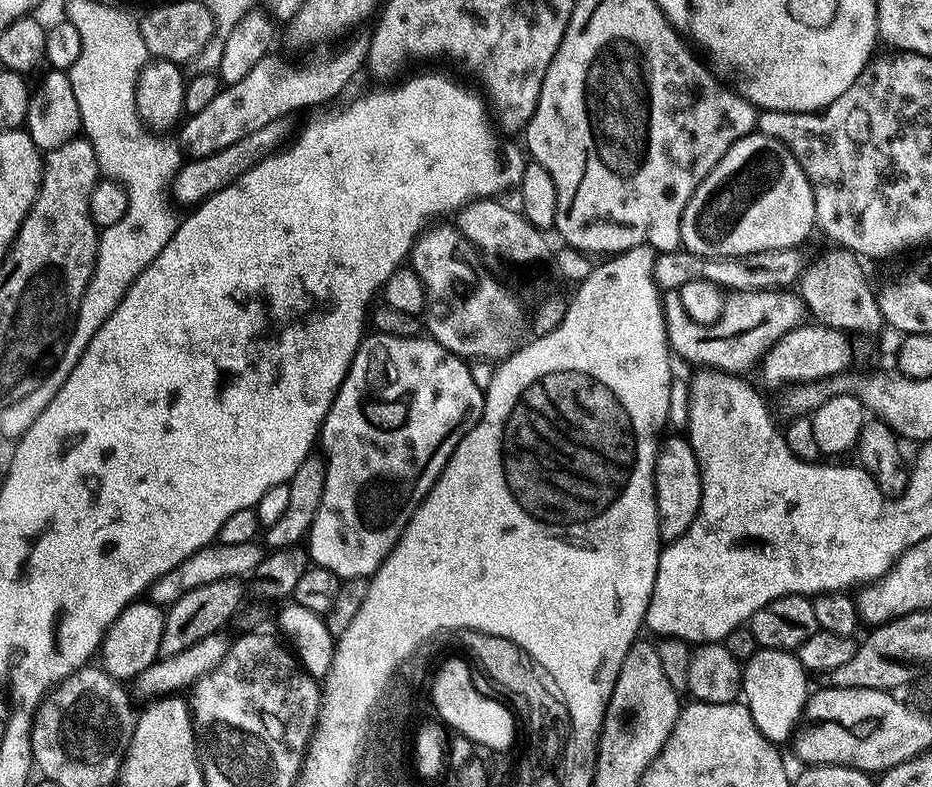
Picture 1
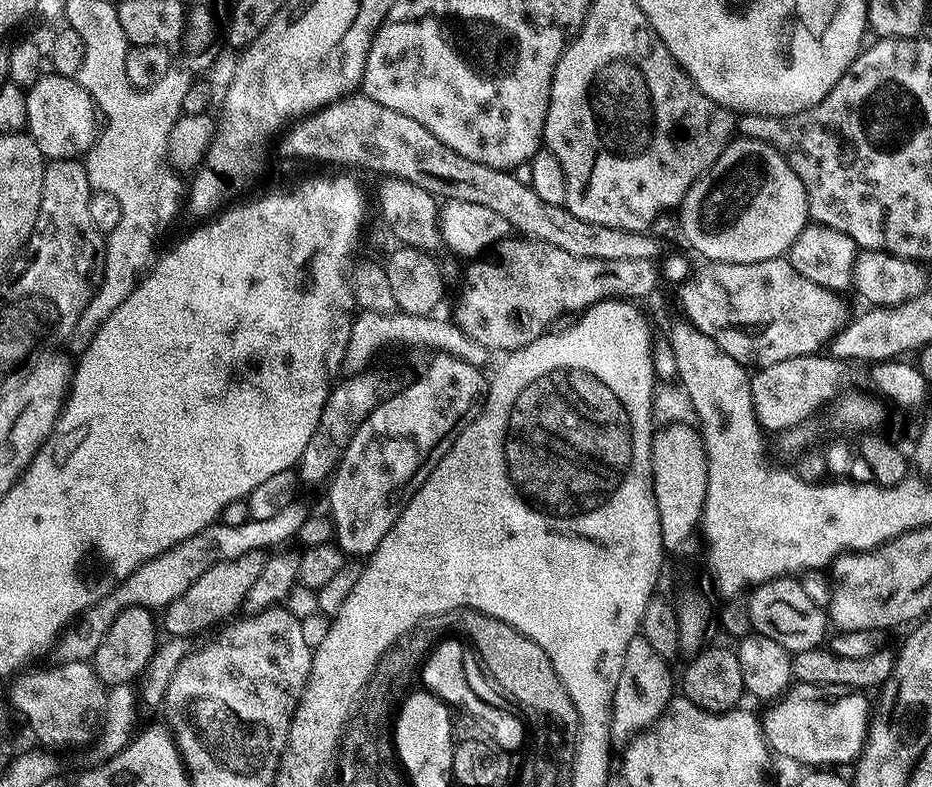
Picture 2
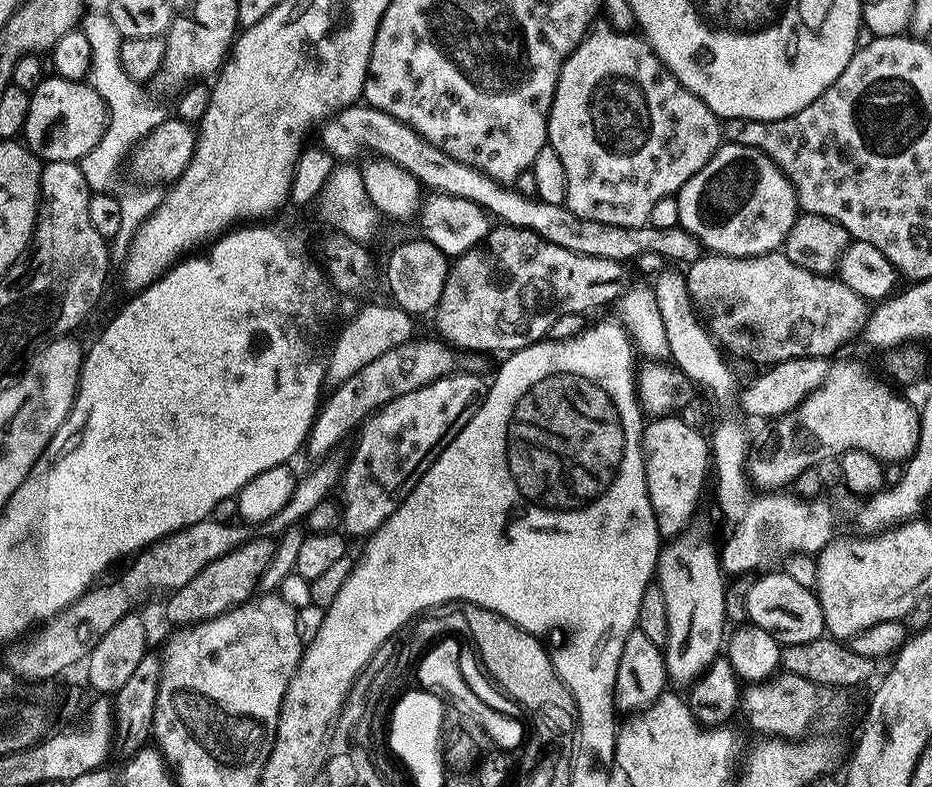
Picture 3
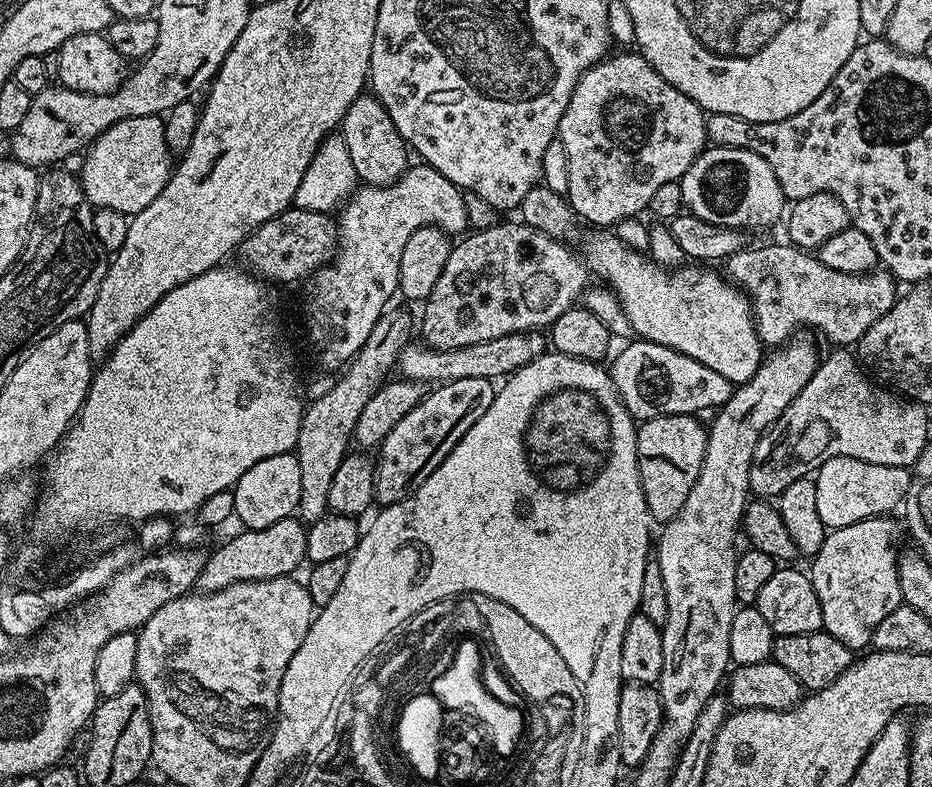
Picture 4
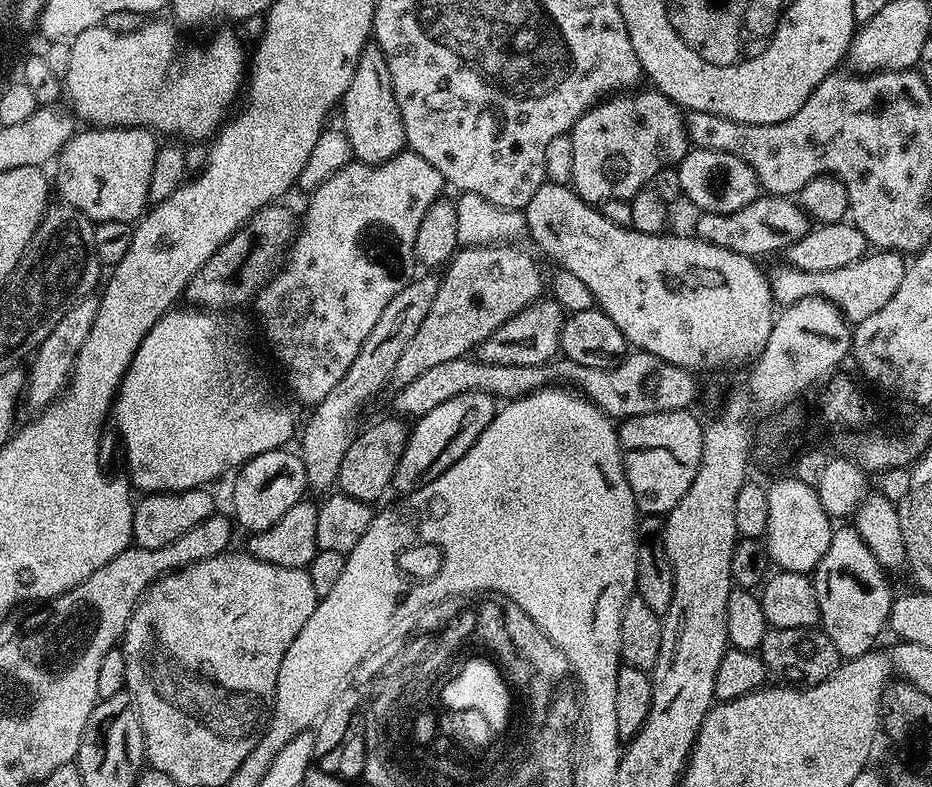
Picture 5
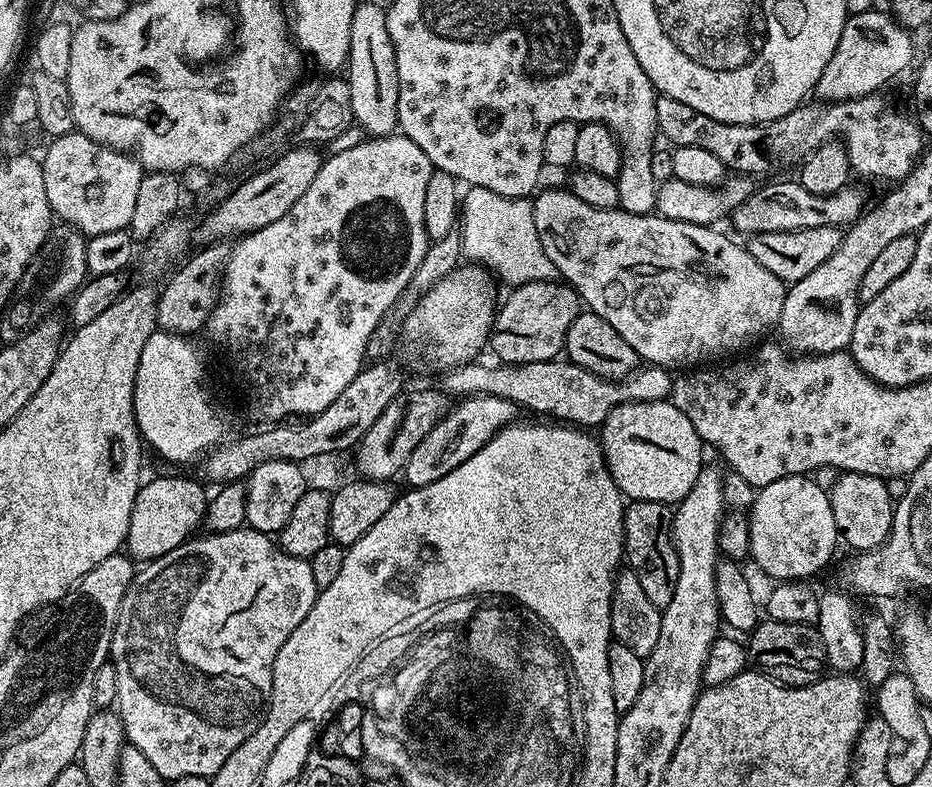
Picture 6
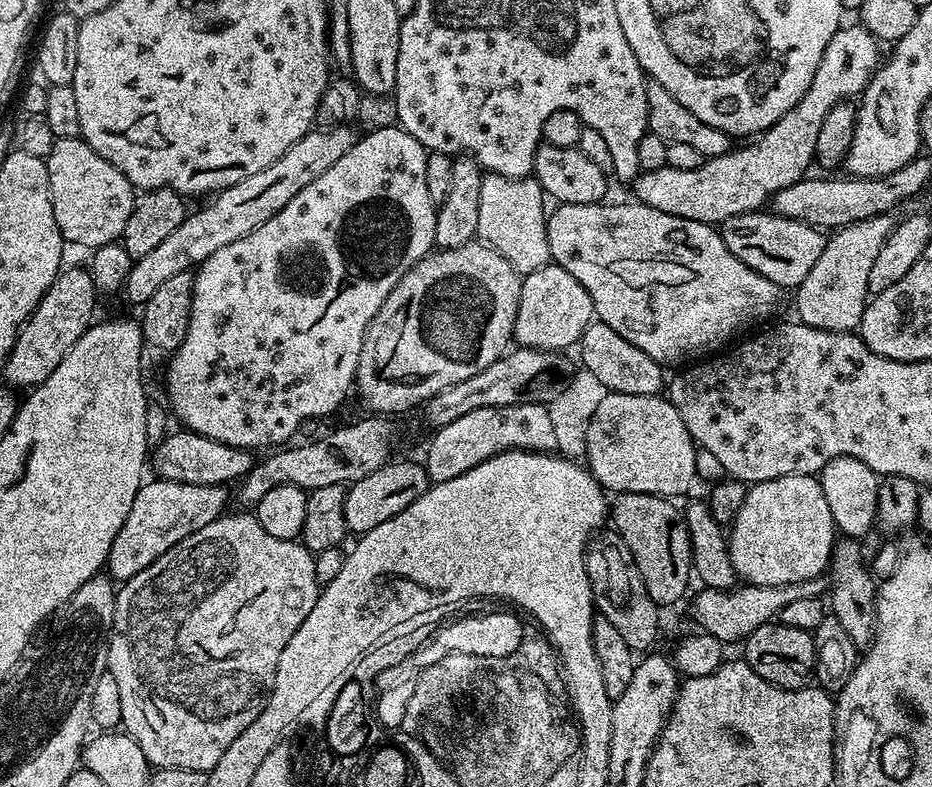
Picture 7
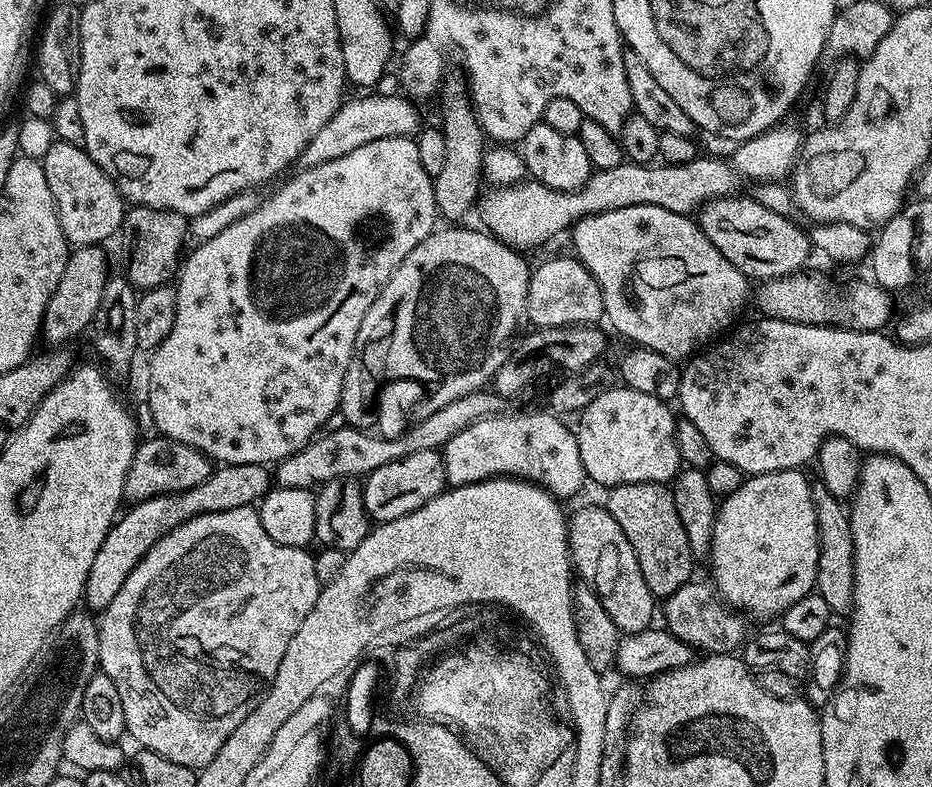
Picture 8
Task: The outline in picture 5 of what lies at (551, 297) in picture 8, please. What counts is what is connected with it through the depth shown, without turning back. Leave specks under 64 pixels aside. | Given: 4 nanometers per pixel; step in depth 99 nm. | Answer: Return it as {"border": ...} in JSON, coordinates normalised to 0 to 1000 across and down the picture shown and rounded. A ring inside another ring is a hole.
{"border":[[[580,379],[556,394],[552,404],[547,404],[526,429],[521,429],[513,440],[513,452],[521,463],[539,465],[569,465],[570,463],[587,463],[601,447],[601,426],[607,405],[607,396],[592,379]]]}

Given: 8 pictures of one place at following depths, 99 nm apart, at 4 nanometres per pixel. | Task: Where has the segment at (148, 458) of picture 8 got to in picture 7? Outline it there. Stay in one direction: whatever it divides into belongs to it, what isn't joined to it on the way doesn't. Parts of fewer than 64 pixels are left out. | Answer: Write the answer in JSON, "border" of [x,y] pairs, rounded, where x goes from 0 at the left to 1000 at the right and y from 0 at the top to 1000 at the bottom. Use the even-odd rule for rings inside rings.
{"border":[[[192,546],[186,554],[180,554],[172,565],[164,568],[161,574],[161,595],[174,610],[200,612],[208,618],[248,616],[256,612],[273,588],[273,579],[267,571],[242,567],[238,562],[230,562],[230,557],[221,557],[211,549]]]}

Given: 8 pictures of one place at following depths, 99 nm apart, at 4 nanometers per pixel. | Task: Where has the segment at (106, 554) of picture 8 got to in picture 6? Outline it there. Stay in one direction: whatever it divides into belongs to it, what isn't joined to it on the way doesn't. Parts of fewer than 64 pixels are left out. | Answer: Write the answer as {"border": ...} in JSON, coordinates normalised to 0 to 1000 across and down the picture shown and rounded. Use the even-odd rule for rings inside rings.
{"border":[[[167,605],[160,615],[159,611],[151,614],[144,633],[135,687],[136,705],[143,713],[158,714],[174,709],[174,704],[182,704],[182,699],[196,691],[216,670],[225,630],[222,624],[219,626],[220,616],[210,610],[202,605]]]}

